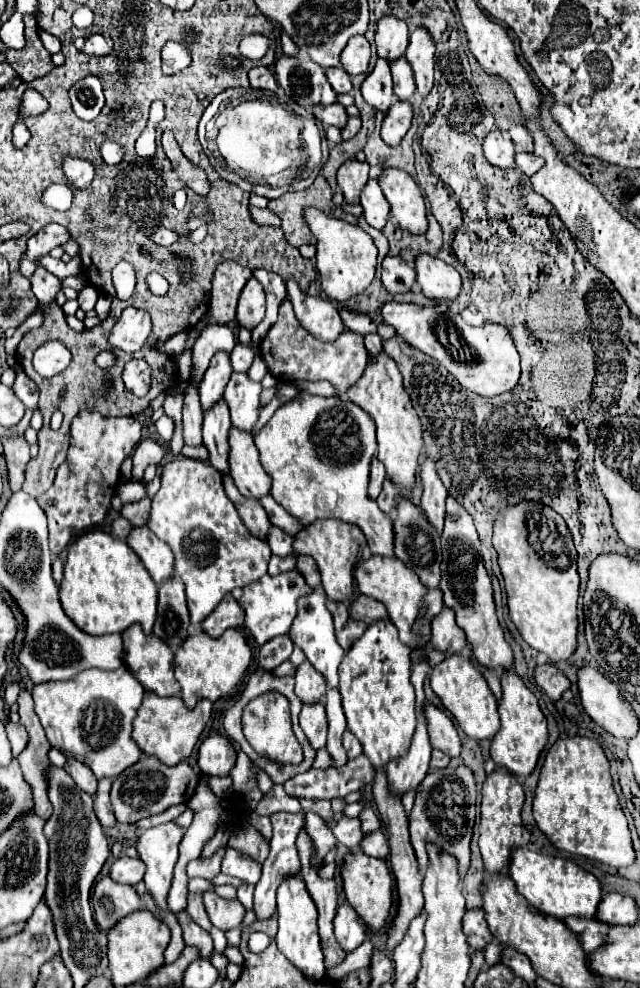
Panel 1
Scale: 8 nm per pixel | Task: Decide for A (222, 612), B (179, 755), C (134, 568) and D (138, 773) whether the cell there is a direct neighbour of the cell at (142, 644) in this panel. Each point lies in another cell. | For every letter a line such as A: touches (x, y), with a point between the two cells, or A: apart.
A: apart
B: touches (161, 695)
C: touches (140, 625)
D: apart

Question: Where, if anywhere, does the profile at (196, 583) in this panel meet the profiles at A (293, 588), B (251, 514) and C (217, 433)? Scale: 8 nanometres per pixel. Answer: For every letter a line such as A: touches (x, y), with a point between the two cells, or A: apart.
A: touches (255, 580)
B: touches (238, 513)
C: touches (215, 468)

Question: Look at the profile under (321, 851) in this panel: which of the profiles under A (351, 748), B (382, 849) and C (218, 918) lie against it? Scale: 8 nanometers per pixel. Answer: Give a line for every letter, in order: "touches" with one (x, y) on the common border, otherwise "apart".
A: apart
B: apart
C: apart

